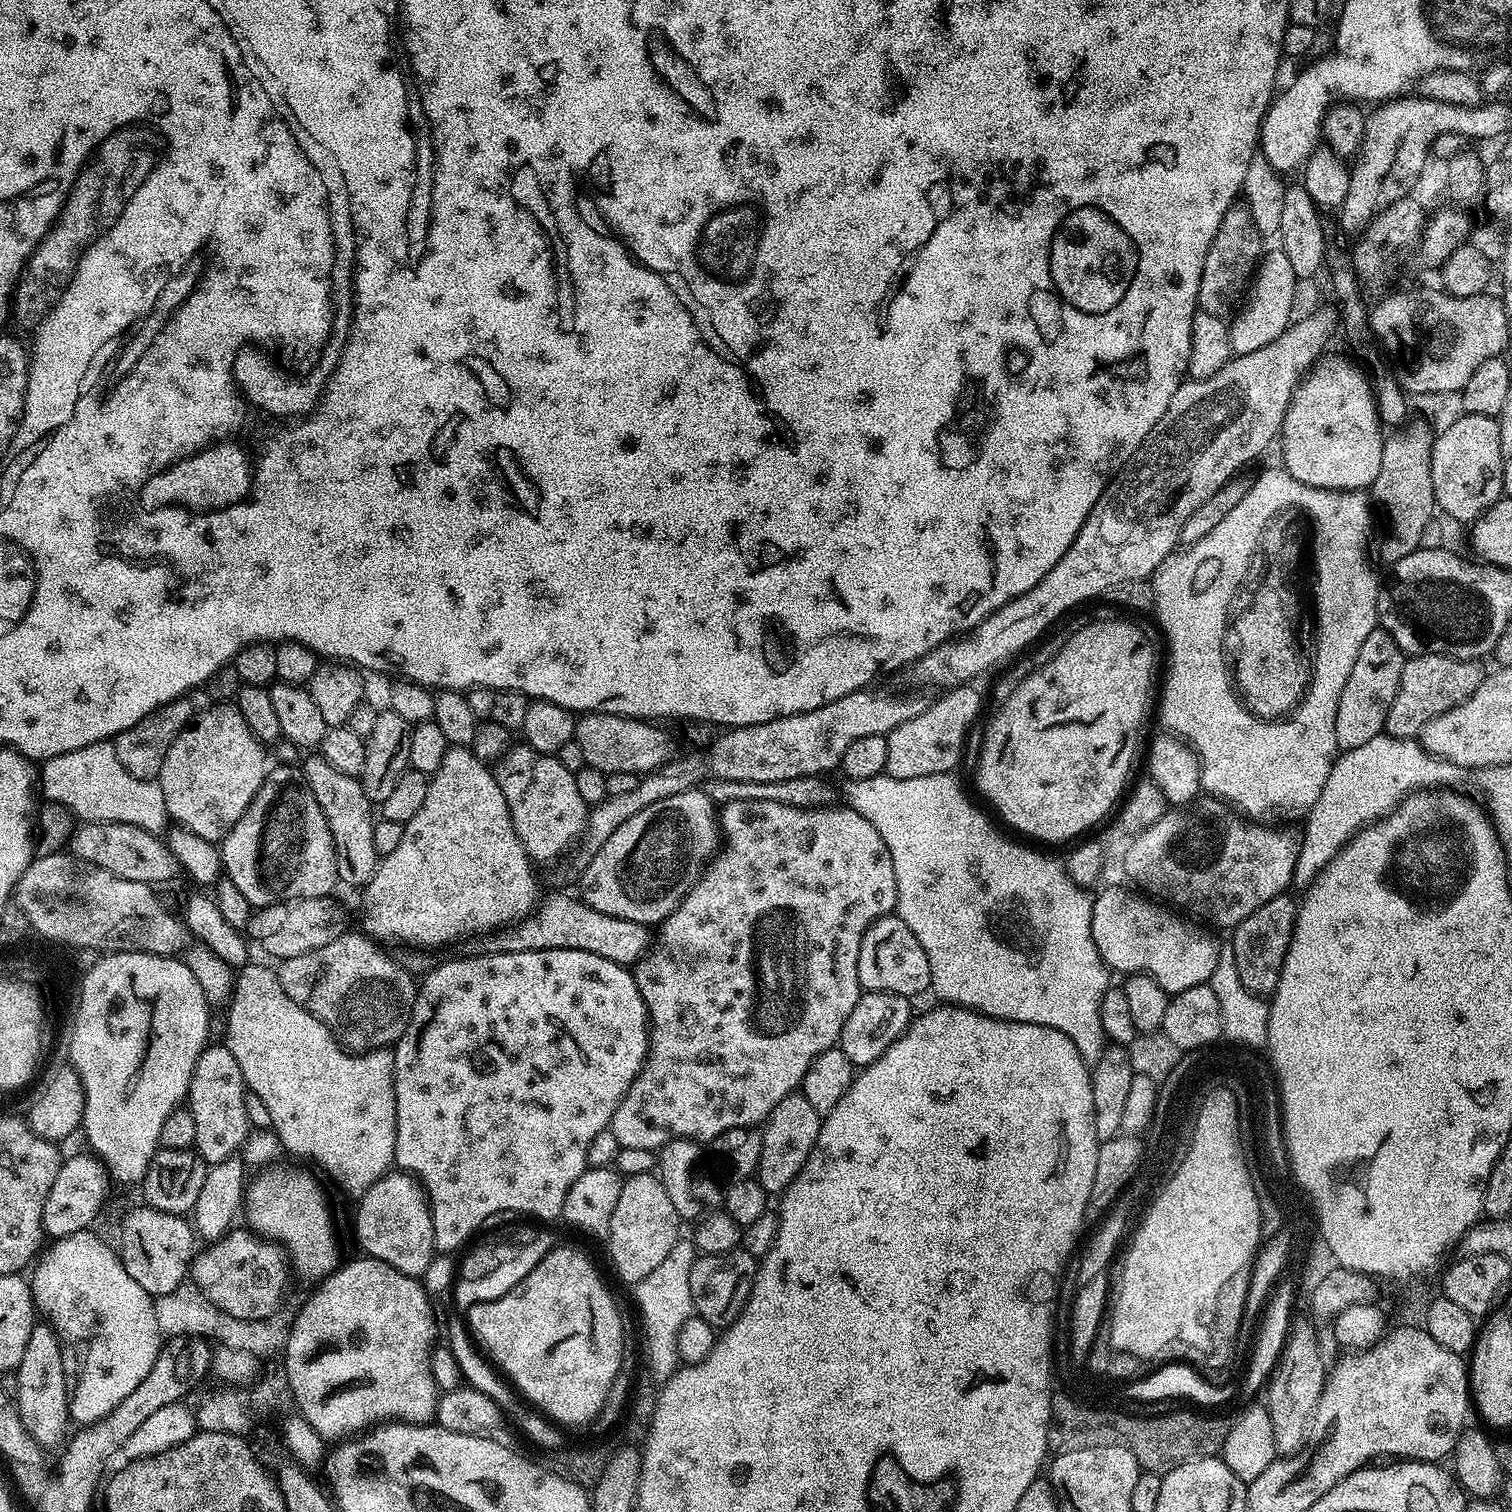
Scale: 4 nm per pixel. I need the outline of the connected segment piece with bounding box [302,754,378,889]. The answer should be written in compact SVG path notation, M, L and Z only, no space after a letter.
M309 756L312 757L302 767L302 779L314 794L322 814L326 814L334 842L336 879L341 885L349 884L350 887L359 889L368 883L378 863L374 846L374 805L366 798L366 790L357 777L334 770L334 766L330 766L324 756Z

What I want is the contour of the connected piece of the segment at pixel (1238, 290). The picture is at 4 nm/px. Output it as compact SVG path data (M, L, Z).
M1234 206L1222 220L1218 234L1214 234L1214 242L1210 242L1210 250L1206 254L1206 262L1202 266L1202 282L1198 290L1199 311L1215 316L1231 317L1238 305L1245 299L1250 281L1260 263L1262 235L1251 220L1251 214L1244 206Z

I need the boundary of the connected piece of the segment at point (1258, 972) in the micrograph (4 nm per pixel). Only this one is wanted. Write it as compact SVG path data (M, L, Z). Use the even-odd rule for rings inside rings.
M1285 894L1270 898L1270 902L1262 902L1262 906L1254 910L1254 914L1242 918L1242 922L1230 932L1238 978L1242 978L1242 986L1246 986L1250 994L1261 998L1271 997L1275 991L1282 974L1282 966L1286 962L1286 954L1290 950L1298 913L1297 901L1292 901L1290 897L1291 895Z

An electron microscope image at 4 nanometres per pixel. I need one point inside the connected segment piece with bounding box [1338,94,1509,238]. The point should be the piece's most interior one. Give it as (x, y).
(1398, 138)

